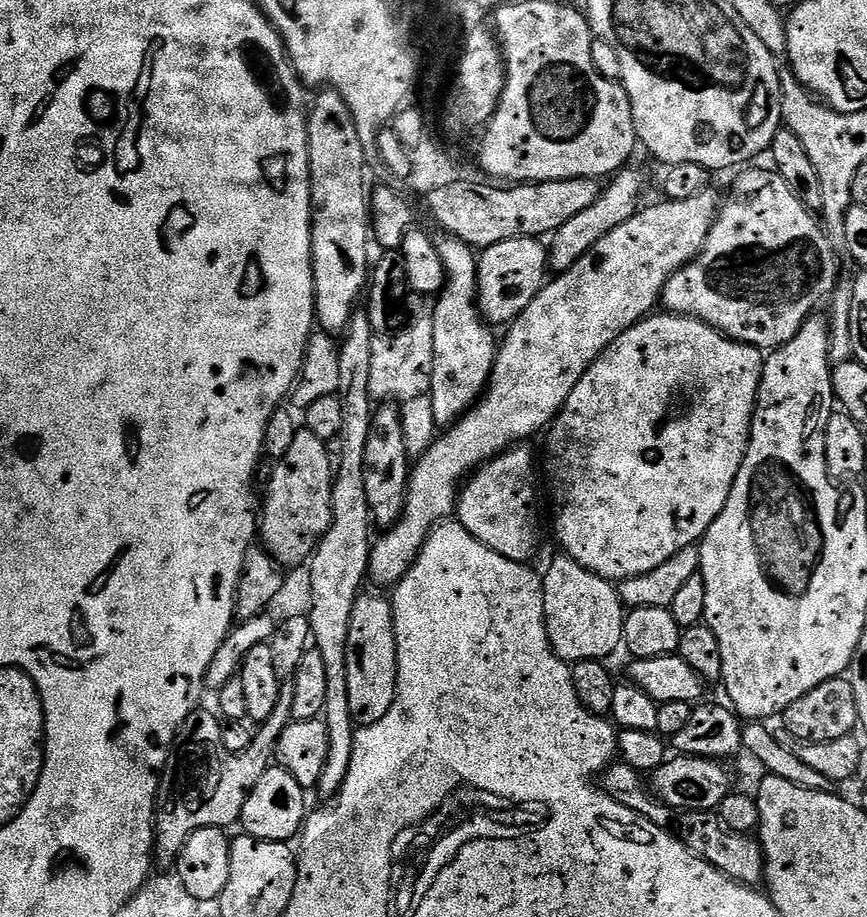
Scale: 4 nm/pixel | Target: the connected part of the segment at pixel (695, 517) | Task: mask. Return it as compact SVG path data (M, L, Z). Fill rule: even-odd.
M663 314L664 316L649 315L647 318L635 324L630 330L626 330L620 335L604 353L602 353L594 363L588 367L586 374L582 374L582 378L578 382L578 386L574 386L574 390L570 394L570 398L566 398L564 409L560 415L552 421L547 429L548 436L548 480L552 483L552 504L556 507L556 540L561 544L563 555L569 556L570 559L578 561L586 570L590 570L594 574L598 574L602 578L619 582L626 578L634 578L638 574L650 574L650 570L658 570L658 566L662 566L662 562L666 562L670 558L674 558L674 554L678 554L678 550L693 547L697 542L703 540L706 530L710 530L710 526L714 522L714 518L718 518L718 514L722 514L722 506L726 506L726 498L730 498L730 490L734 486L734 478L738 478L738 470L742 466L742 462L746 458L746 450L750 442L750 434L752 433L752 415L756 412L756 395L760 389L760 379L764 373L765 353L761 349L751 348L748 344L742 344L739 340L729 340L724 333L719 332L717 328L711 328L709 324L703 324L700 320L694 320L690 316L677 316L675 314Z

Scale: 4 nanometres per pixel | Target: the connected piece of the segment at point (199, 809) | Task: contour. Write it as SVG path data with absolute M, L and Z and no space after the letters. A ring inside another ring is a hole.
M284 682L280 685L280 701L274 710L274 714L268 720L263 721L264 728L259 733L253 735L244 752L231 752L224 742L225 733L220 730L220 724L208 712L193 711L184 723L183 729L174 745L174 751L169 759L168 767L164 769L160 778L160 794L156 797L156 847L155 855L164 866L175 865L180 857L182 846L186 846L186 838L194 834L194 830L199 828L222 828L231 829L231 824L235 825L242 814L242 806L246 806L246 798L250 790L258 783L258 778L266 774L266 770L273 767L276 754L276 743L286 730L286 726L293 719L292 707L297 707L296 686L292 682Z

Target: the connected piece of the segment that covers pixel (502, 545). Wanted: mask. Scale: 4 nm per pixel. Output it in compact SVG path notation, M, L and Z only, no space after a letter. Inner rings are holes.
M513 446L503 456L495 456L463 485L458 496L455 515L464 527L482 546L490 546L502 558L510 558L519 564L531 561L531 556L540 548L540 516L536 513L536 460L528 446Z

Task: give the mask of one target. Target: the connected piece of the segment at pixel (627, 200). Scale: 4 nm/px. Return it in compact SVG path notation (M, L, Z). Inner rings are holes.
M626 166L615 173L615 176L608 182L608 186L601 191L595 204L589 209L584 210L575 218L570 218L566 225L560 227L551 237L552 244L549 245L549 269L556 274L565 272L574 266L590 249L602 240L622 222L628 221L635 216L639 204L640 196L646 183L649 182L649 176L640 168Z

